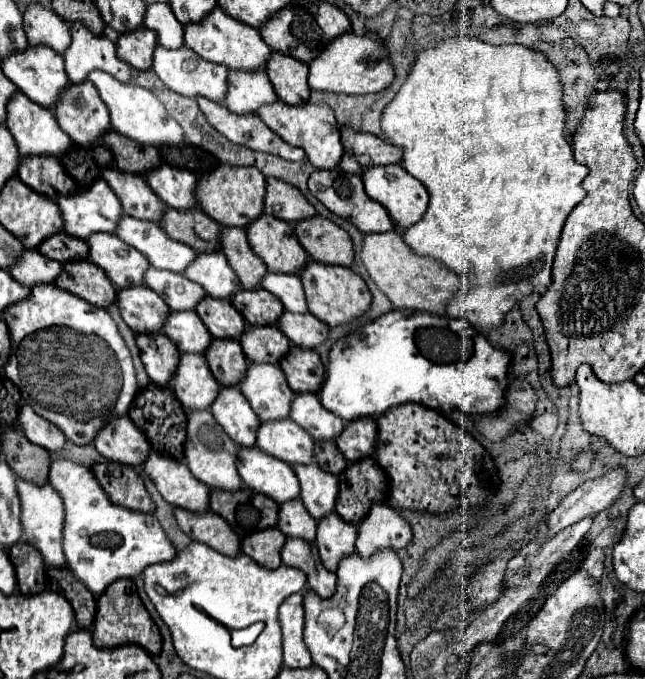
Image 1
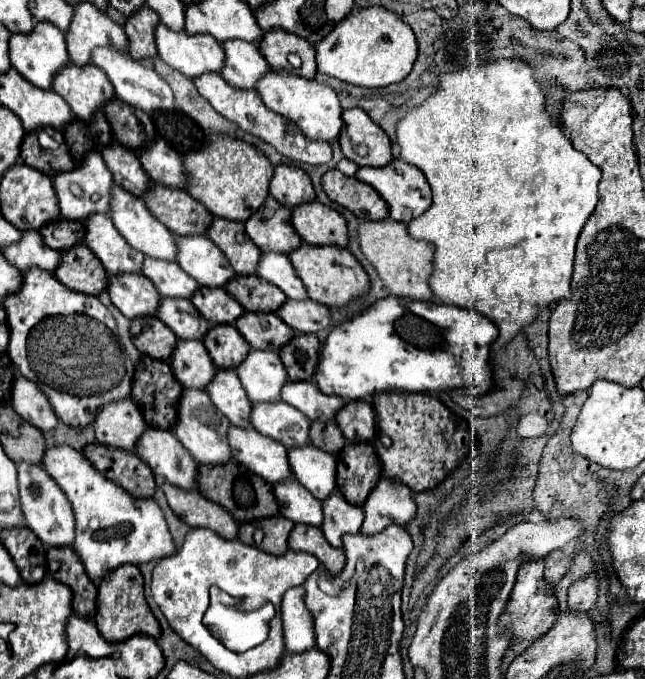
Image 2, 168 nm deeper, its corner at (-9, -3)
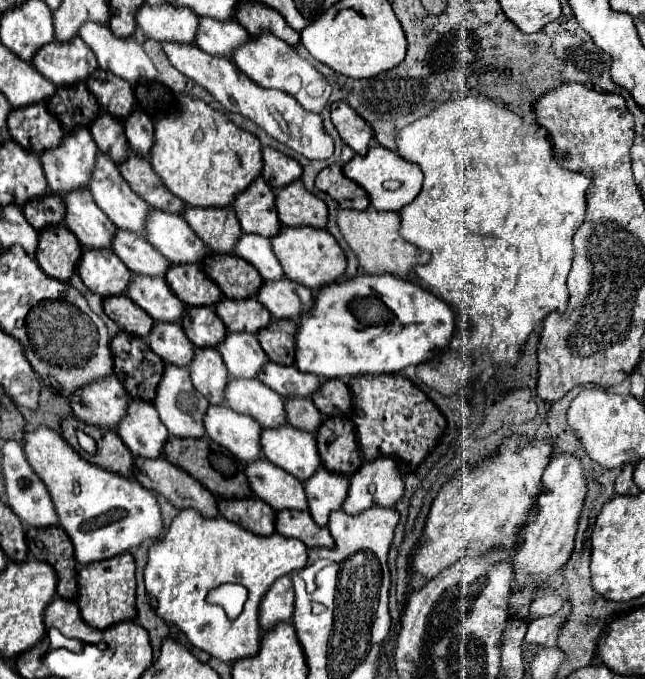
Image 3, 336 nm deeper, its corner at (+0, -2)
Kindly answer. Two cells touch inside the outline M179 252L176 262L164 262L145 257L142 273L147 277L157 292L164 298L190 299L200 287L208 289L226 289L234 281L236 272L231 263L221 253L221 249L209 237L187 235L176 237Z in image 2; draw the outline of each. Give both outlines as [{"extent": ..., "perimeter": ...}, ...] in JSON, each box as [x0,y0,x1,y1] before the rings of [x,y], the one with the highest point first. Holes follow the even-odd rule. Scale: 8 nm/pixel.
[{"extent":[176,235,236,289],"perimeter":[[[187,235],[176,237],[179,247],[177,264],[194,278],[200,287],[226,289],[234,281],[236,272],[209,237]]]},{"extent":[142,257,200,299],"perimeter":[[[145,257],[142,273],[164,298],[190,299],[200,284],[185,273],[176,262],[164,262]]]}]

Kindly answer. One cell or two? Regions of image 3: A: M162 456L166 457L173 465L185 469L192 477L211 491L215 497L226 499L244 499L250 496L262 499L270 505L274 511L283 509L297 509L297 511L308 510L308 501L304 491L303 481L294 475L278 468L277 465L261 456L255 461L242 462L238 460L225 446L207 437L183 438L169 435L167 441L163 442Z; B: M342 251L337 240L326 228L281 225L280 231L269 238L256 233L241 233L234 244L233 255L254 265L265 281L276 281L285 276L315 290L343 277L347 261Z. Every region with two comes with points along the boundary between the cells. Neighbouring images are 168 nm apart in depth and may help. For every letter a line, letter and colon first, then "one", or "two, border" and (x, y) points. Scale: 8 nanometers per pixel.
A: two, border (245, 462), (244, 474), (253, 495)
B: two, border (269, 237), (273, 254), (285, 275)

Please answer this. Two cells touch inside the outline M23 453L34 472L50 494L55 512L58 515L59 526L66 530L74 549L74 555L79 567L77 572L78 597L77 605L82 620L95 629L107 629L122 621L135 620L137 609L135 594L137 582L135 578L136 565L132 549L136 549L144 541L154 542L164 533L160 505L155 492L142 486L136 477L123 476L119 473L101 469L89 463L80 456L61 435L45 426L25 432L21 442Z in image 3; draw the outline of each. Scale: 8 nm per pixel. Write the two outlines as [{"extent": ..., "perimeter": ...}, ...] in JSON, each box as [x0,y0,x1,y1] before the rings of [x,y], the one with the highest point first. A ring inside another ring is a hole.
[{"extent":[21,426,164,567],"perimeter":[[[45,426],[25,432],[21,444],[27,464],[34,469],[50,494],[58,515],[59,526],[66,530],[70,537],[78,567],[88,565],[93,561],[111,559],[120,553],[132,552],[132,549],[136,549],[144,541],[154,542],[161,538],[164,533],[163,517],[156,494],[142,486],[136,477],[126,477],[89,463],[69,445],[61,432]]]},{"extent":[76,552,137,630],"perimeter":[[[131,552],[120,553],[111,559],[93,561],[93,563],[79,567],[76,602],[82,620],[86,621],[87,625],[101,630],[122,621],[135,620],[137,616],[135,569],[134,556]]]}]

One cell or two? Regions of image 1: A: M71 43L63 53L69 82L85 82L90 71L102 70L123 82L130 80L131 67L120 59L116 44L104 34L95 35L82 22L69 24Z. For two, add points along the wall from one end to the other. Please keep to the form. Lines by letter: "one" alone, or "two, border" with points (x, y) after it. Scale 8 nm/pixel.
A: one

